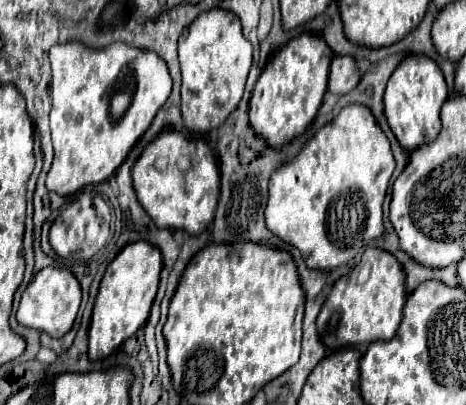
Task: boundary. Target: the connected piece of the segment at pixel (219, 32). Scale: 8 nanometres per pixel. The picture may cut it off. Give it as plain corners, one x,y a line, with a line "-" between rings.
209,9
201,13
179,37
181,61
181,114
183,123
193,133
209,133
225,123
227,115
235,111
245,89
251,69
251,43
241,31
237,15
223,9

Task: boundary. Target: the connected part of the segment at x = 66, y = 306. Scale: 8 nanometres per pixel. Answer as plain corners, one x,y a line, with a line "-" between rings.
45,267
33,277
29,287
23,291
19,309
17,309
17,321
25,327
45,331
51,337
63,337
71,331
71,327
75,323
79,303
81,303
81,285
75,279
75,275
67,269

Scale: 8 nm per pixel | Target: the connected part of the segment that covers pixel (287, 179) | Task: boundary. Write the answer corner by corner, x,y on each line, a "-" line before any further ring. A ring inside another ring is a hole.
349,105
333,121
323,125
289,163
285,163
271,175
269,201
265,207
267,227
271,227
271,231
279,239
295,245
303,253
305,263
311,269
329,271
339,265
345,265
347,261
355,259
371,239
377,239
383,233
383,201
393,169
395,159
391,153
389,139
375,123
375,117
369,107

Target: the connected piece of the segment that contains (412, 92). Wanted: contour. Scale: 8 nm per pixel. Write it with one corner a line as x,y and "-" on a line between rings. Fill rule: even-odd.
409,55
393,71
385,89
385,117
393,129
399,145
405,151
417,149
425,141
433,141
439,135
441,119
439,111
447,99
447,83
439,65
425,55

